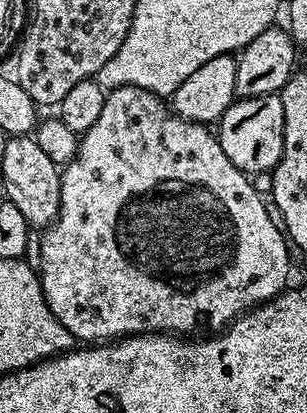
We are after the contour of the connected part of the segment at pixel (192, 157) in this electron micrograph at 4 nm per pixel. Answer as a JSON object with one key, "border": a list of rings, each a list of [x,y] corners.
{"border":[[[117,87],[116,89],[107,91],[104,109],[101,110],[100,117],[96,120],[96,125],[92,125],[92,129],[88,129],[79,138],[78,152],[69,163],[61,168],[60,174],[62,176],[62,180],[60,181],[60,209],[53,223],[45,228],[43,234],[46,236],[42,239],[42,267],[40,266],[40,278],[42,280],[42,295],[46,299],[48,309],[52,309],[56,321],[60,321],[60,325],[64,329],[68,329],[68,333],[72,333],[75,340],[81,341],[86,345],[98,345],[103,341],[117,341],[123,337],[148,335],[151,333],[173,333],[179,337],[206,337],[211,333],[221,333],[225,331],[238,316],[244,315],[246,312],[262,306],[262,304],[268,302],[268,300],[275,299],[276,296],[287,290],[289,283],[286,282],[290,279],[291,248],[288,246],[288,239],[284,234],[283,228],[276,222],[275,216],[272,214],[268,203],[268,208],[266,208],[265,201],[258,196],[257,189],[250,184],[253,182],[251,182],[244,172],[240,169],[236,169],[236,165],[232,165],[232,161],[228,161],[228,157],[220,145],[217,134],[205,123],[193,123],[187,119],[181,119],[179,115],[175,115],[173,110],[164,102],[163,96],[154,95],[148,89],[140,89],[139,87]]]}

